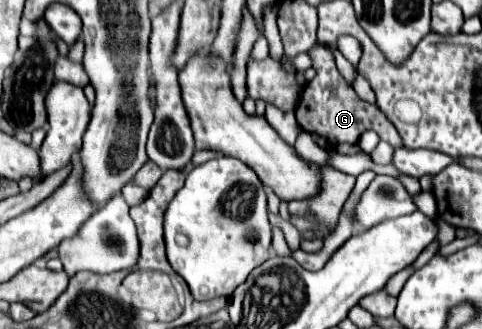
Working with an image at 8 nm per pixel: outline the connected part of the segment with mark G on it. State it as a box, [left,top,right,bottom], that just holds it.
[296,43,400,147]

